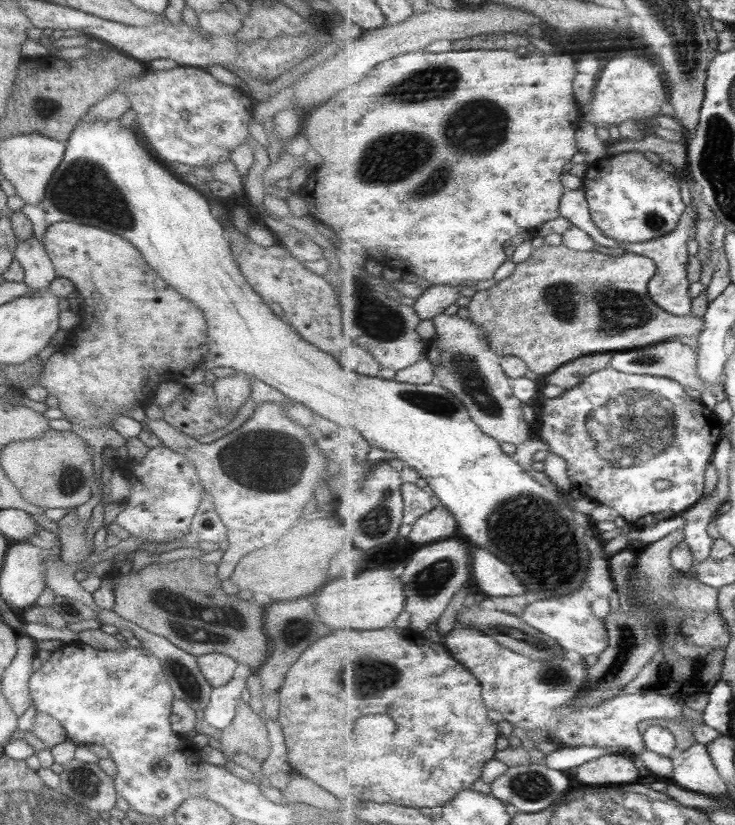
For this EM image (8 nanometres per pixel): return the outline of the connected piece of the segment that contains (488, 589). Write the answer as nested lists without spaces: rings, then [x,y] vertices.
[[[487,550],[475,552],[472,568],[475,590],[483,590],[488,598],[527,594],[523,582],[515,576],[511,566]]]

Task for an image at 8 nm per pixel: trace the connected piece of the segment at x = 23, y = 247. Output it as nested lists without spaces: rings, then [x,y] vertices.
[[[32,236],[27,240],[16,241],[13,254],[24,270],[22,281],[28,286],[28,290],[45,290],[56,277],[52,262],[37,238]]]

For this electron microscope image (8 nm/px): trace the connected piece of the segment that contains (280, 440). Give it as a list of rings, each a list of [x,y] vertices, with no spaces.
[[[262,402],[253,409],[251,418],[248,418],[239,428],[208,444],[198,443],[196,438],[179,432],[162,418],[143,420],[152,435],[157,436],[162,442],[162,446],[188,458],[204,492],[211,498],[215,512],[223,526],[226,526],[228,548],[221,556],[221,564],[217,564],[216,572],[219,581],[230,576],[237,562],[248,552],[271,546],[300,521],[303,506],[314,498],[316,486],[326,478],[328,460],[320,453],[313,438],[309,438],[309,434],[303,428],[299,428],[299,424],[289,422],[289,419],[285,418],[284,410],[279,403]]]

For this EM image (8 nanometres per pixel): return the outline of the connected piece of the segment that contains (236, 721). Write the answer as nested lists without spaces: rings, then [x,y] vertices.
[[[237,701],[235,716],[230,726],[221,730],[219,743],[222,754],[229,760],[243,752],[249,758],[263,763],[269,754],[270,740],[266,727],[257,713],[247,703]]]

